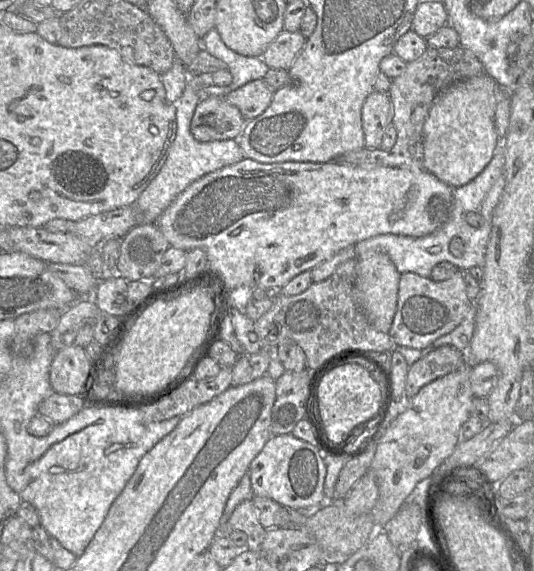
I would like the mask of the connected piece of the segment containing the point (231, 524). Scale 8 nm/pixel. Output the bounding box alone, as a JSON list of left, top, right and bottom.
[218,499,267,554]

